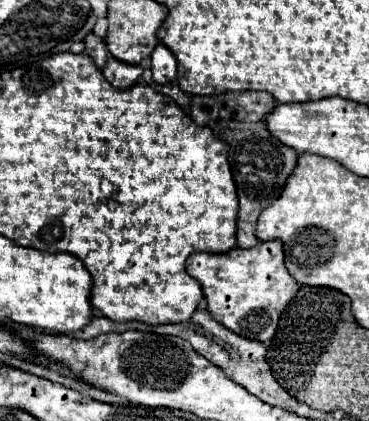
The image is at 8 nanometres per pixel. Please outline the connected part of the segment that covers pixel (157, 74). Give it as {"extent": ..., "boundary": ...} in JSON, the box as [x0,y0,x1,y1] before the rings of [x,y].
{"extent":[152,44,176,84],"boundary":[[[162,44],[152,52],[152,78],[156,84],[170,84],[176,78],[176,60]]]}

